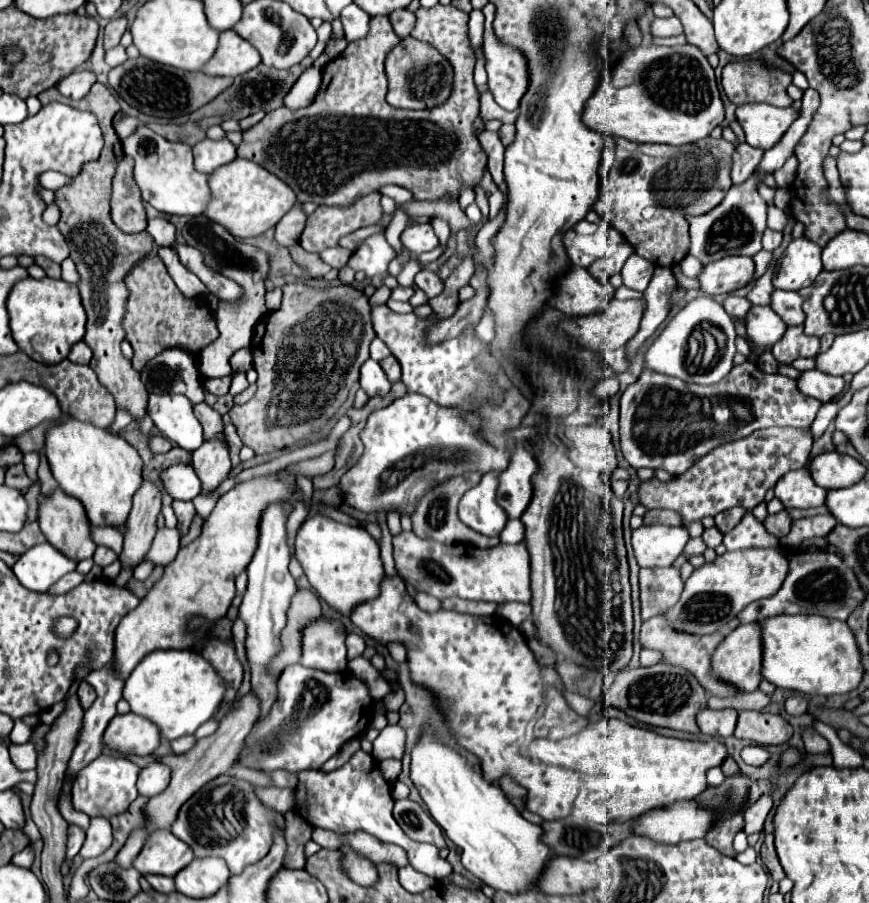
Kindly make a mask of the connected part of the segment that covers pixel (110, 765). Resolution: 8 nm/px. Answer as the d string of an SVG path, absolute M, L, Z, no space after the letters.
M98 756L92 760L84 770L78 772L74 786L72 786L72 804L76 810L88 814L90 818L102 816L110 820L116 814L122 814L128 810L128 806L136 800L136 778L140 768L124 758L110 758L110 756Z

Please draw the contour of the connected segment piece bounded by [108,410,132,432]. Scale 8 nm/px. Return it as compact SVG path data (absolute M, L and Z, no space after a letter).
M116 410L116 420L114 420L114 424L108 430L110 432L118 432L124 426L128 426L130 422L132 422L132 416L128 416L128 410Z

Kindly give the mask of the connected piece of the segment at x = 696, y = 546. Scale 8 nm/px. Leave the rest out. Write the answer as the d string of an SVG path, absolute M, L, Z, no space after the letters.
M690 538L686 548L684 548L684 554L690 558L690 556L696 556L696 554L702 554L706 550L706 544L702 542L702 538Z

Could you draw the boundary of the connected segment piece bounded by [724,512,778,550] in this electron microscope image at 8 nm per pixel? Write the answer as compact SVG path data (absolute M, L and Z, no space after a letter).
M746 512L744 518L728 532L724 534L724 546L726 550L742 550L742 548L764 548L764 546L776 546L776 538L770 536L762 522L756 520L752 512Z

